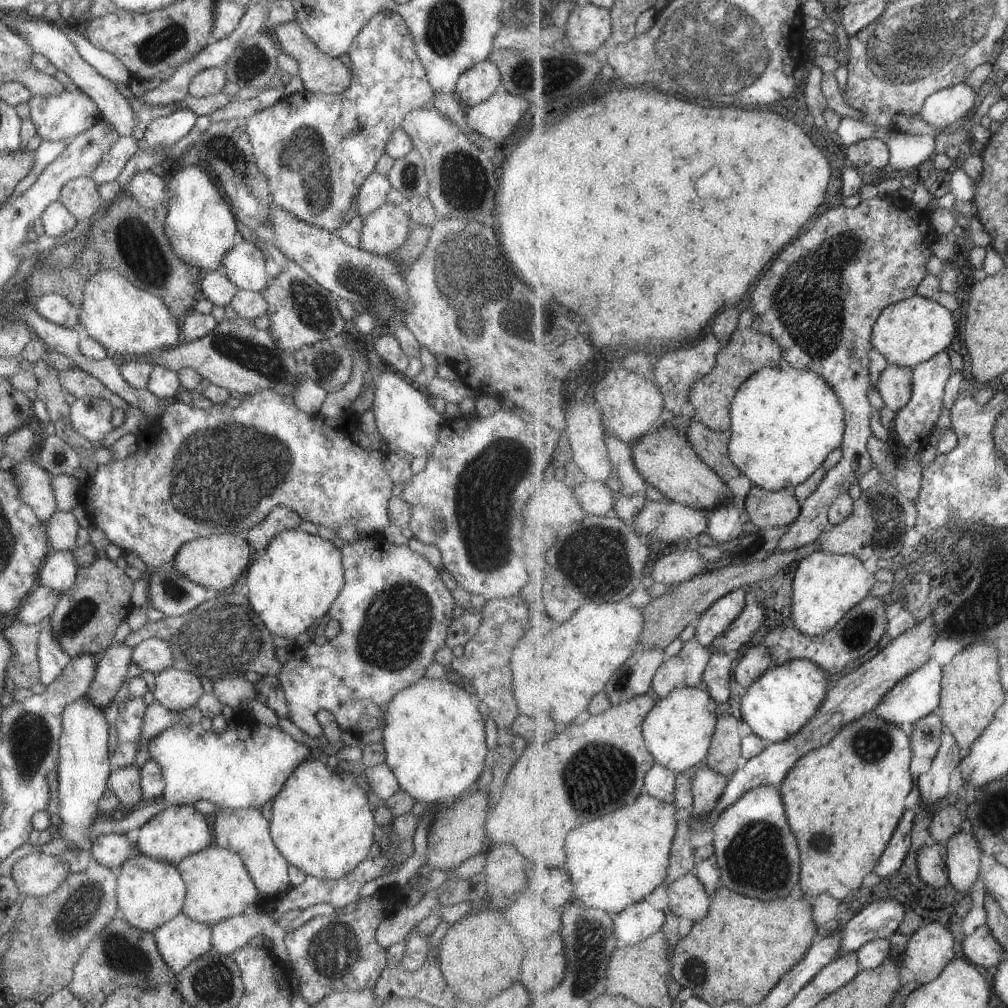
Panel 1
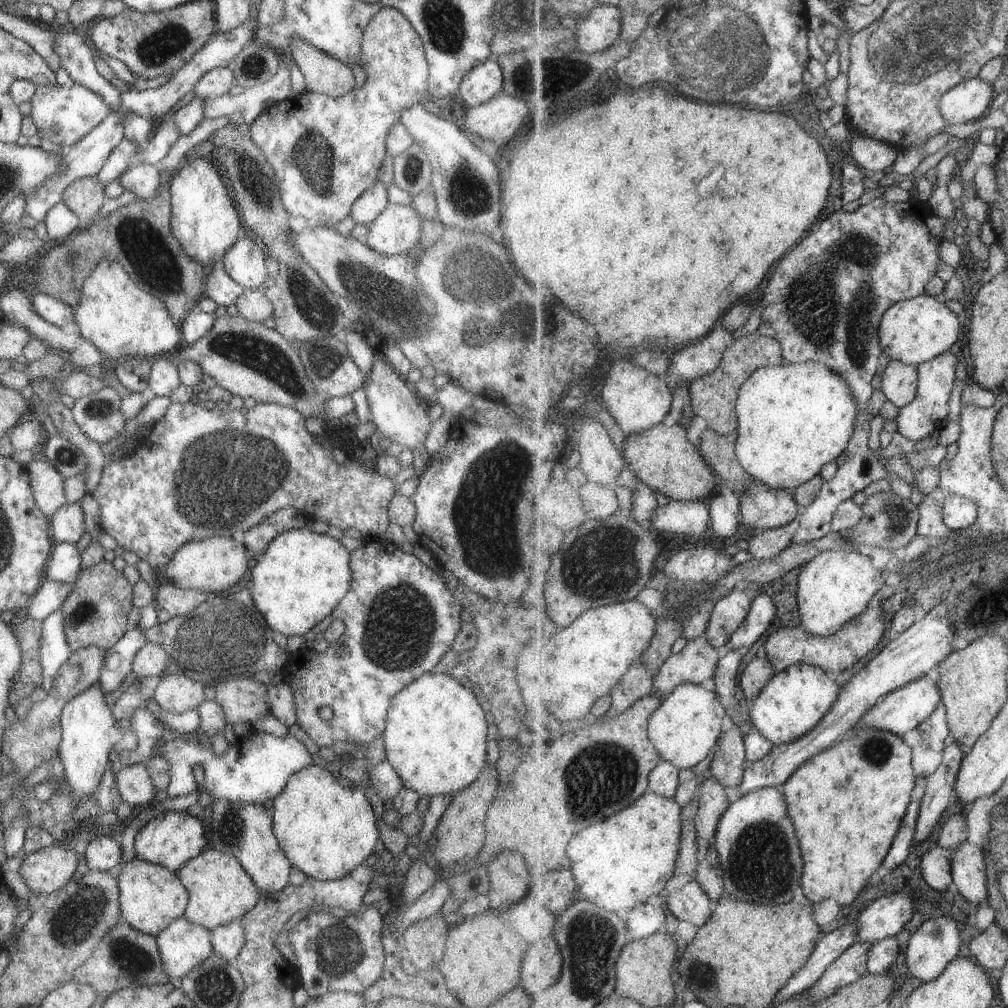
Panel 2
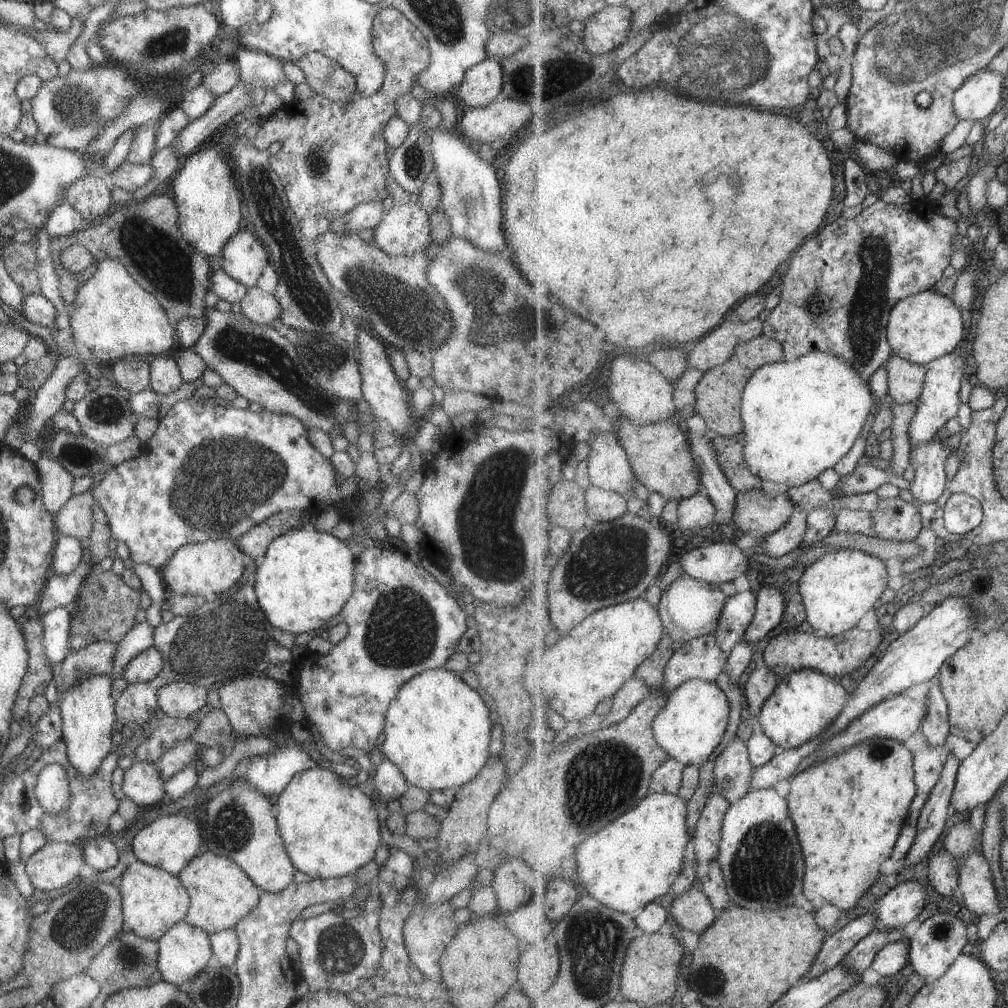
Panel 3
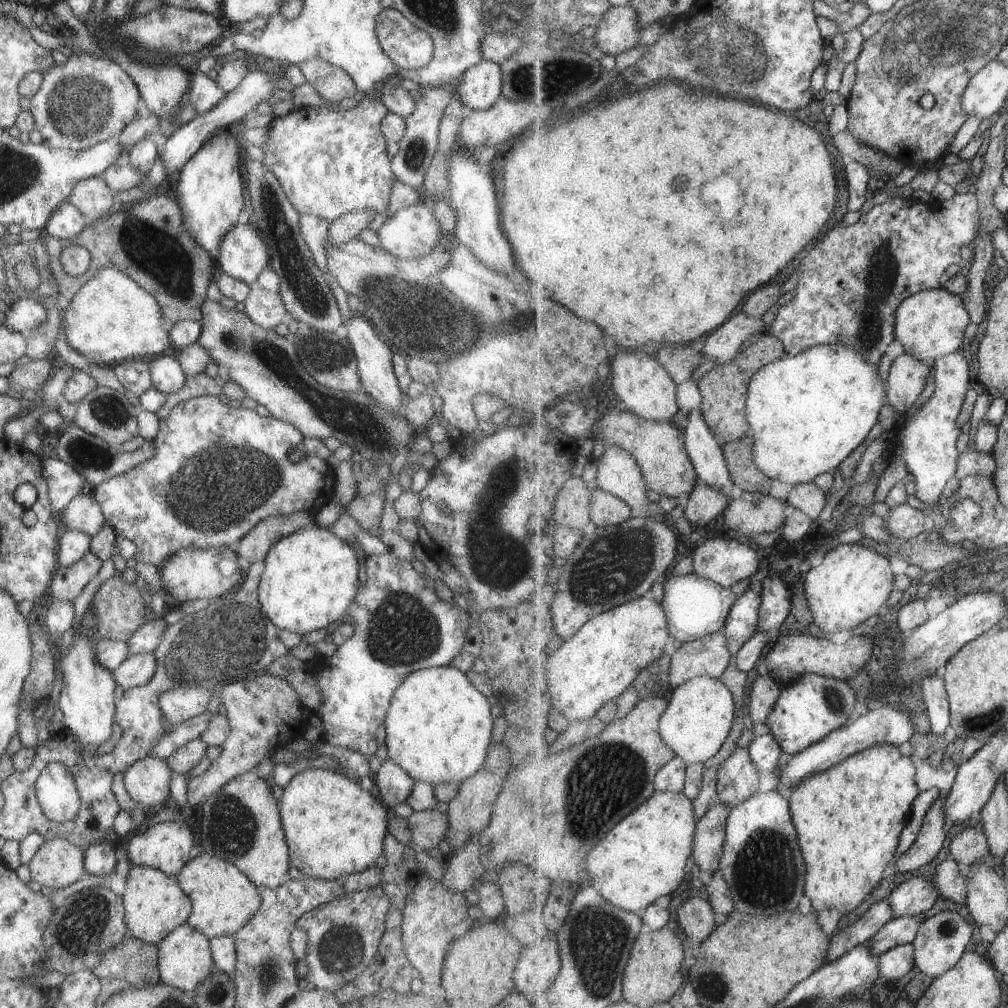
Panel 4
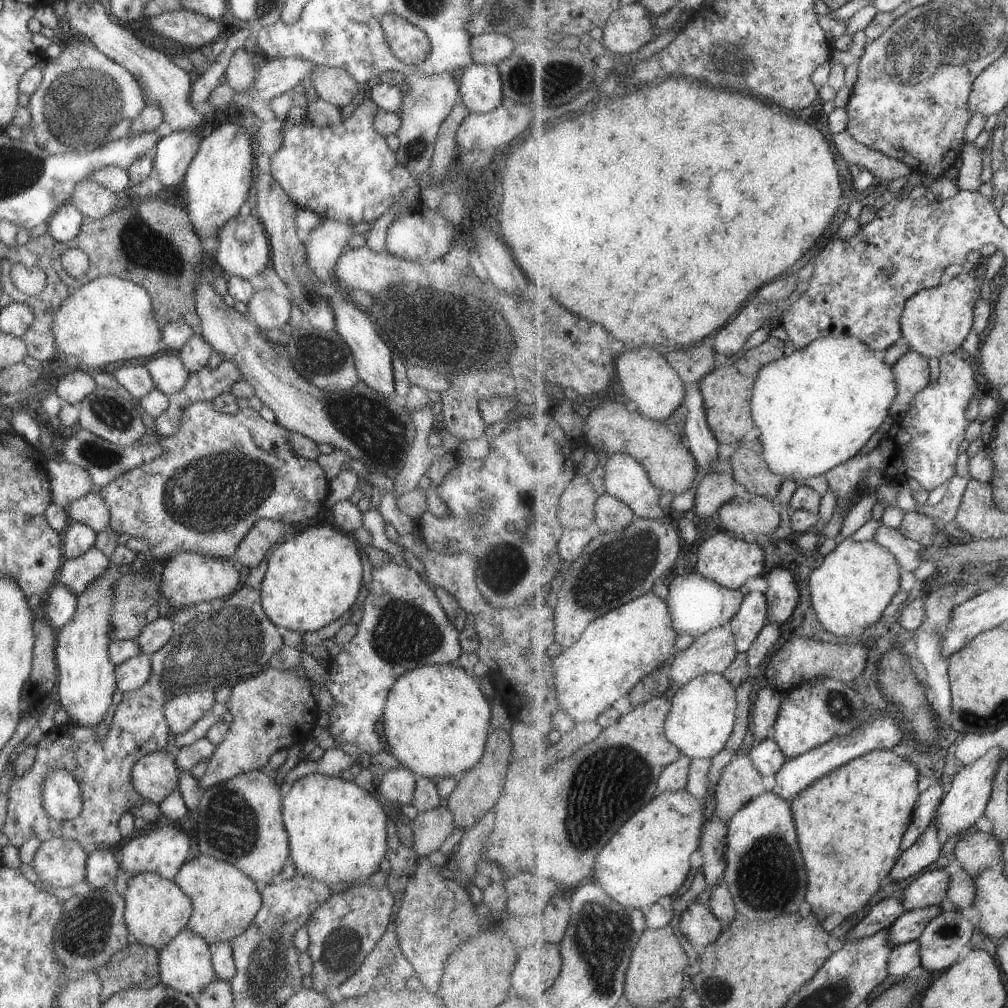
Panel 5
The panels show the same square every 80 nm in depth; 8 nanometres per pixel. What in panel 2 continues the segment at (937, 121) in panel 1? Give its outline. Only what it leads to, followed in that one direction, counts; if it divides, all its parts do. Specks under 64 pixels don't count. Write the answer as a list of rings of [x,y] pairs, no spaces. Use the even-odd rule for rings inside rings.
[[[975,77],[962,82],[942,96],[940,109],[950,124],[972,123],[985,117],[995,96],[1000,91],[998,84]]]

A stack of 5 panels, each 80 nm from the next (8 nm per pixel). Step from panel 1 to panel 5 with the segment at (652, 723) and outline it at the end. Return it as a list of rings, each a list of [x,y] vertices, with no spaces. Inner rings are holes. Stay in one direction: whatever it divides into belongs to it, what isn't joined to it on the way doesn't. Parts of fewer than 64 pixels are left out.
[[[719,673],[701,675],[679,688],[671,698],[672,711],[667,717],[667,738],[691,760],[712,759],[717,756],[734,734],[738,691],[725,676]]]

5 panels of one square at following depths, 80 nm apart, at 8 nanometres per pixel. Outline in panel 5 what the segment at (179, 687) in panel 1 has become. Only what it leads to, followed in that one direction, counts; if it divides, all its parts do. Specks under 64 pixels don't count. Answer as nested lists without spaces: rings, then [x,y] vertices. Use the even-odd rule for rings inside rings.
[[[205,689],[173,695],[162,706],[168,731],[178,735],[185,732],[214,702],[214,691]]]

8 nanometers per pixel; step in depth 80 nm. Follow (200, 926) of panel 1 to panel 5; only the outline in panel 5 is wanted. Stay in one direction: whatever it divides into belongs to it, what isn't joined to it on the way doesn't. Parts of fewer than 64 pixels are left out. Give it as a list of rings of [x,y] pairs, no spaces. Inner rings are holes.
[[[187,928],[180,930],[158,950],[158,977],[160,983],[178,993],[196,998],[214,977],[208,944]]]

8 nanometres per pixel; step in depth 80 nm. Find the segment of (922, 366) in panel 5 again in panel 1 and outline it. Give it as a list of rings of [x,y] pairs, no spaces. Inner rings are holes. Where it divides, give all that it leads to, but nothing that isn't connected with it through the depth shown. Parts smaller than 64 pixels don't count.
[[[891,364],[882,370],[876,389],[887,408],[893,412],[901,410],[911,400],[914,376],[909,368]]]

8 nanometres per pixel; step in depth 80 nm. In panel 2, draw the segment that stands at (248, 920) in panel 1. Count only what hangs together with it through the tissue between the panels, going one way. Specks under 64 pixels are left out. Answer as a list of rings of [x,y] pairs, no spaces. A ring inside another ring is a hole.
[[[240,919],[232,920],[210,931],[212,953],[227,962],[234,960],[242,947],[243,941]]]

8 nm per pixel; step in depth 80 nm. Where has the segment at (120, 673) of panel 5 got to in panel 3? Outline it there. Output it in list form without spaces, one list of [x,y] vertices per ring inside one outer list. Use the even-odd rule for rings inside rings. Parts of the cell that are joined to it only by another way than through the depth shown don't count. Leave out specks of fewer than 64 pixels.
[[[151,646],[137,653],[121,671],[120,678],[129,683],[142,683],[151,680],[161,670],[160,652]]]

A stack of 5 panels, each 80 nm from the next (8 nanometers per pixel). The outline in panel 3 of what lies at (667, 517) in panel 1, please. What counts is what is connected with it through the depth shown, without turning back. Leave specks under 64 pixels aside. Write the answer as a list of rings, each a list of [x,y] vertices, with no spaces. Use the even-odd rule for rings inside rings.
[[[701,490],[691,498],[681,500],[677,510],[677,522],[671,526],[679,534],[699,532],[717,520],[718,510],[711,497]]]

